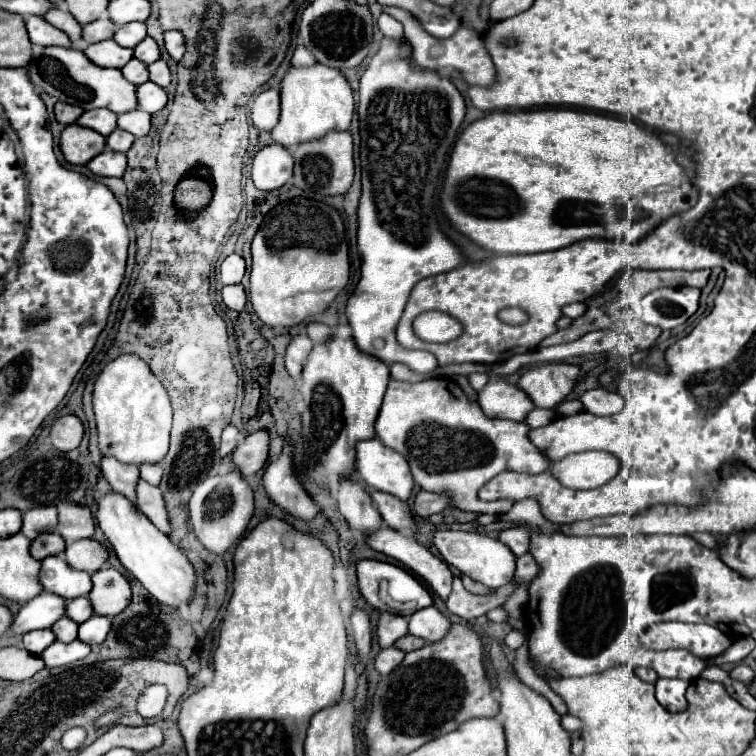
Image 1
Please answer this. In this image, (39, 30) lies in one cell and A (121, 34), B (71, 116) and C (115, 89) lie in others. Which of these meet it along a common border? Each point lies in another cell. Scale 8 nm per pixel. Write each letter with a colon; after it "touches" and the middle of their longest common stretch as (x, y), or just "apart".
A: apart
B: apart
C: touches (51, 45)

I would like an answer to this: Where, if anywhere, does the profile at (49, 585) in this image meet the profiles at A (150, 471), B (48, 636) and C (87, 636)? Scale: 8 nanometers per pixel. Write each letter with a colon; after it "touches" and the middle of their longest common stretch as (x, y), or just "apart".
A: apart
B: apart
C: apart

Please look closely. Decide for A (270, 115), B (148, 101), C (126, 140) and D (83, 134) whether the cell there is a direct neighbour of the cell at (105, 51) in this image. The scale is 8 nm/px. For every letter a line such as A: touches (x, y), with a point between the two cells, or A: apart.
A: apart
B: apart
C: apart
D: apart

